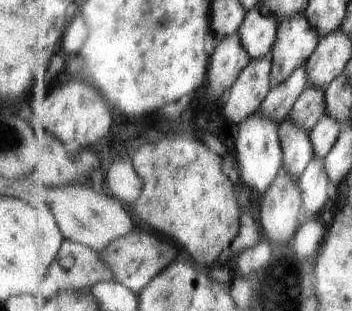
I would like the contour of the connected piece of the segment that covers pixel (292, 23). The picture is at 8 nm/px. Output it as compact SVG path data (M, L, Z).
M286 16L278 28L278 38L274 46L272 80L279 84L304 67L321 43L318 30L304 16Z

